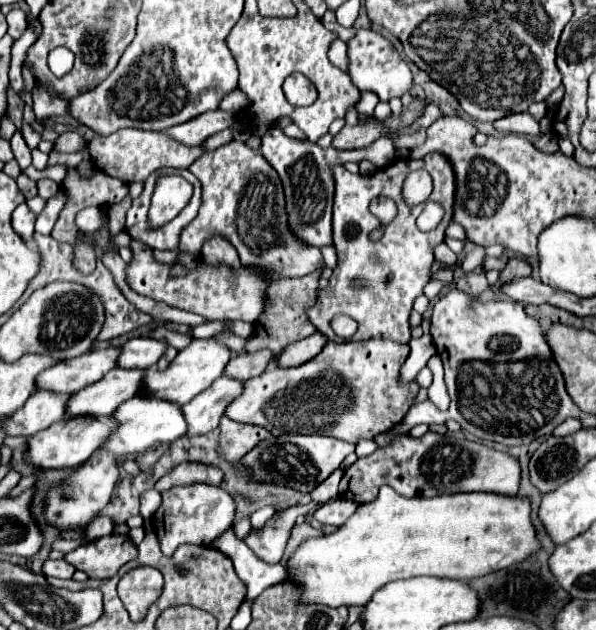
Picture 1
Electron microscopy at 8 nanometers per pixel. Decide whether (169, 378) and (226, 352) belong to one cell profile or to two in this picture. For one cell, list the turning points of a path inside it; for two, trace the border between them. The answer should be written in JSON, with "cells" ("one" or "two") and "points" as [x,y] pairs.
{"cells":"one","points":[[198,375]]}

